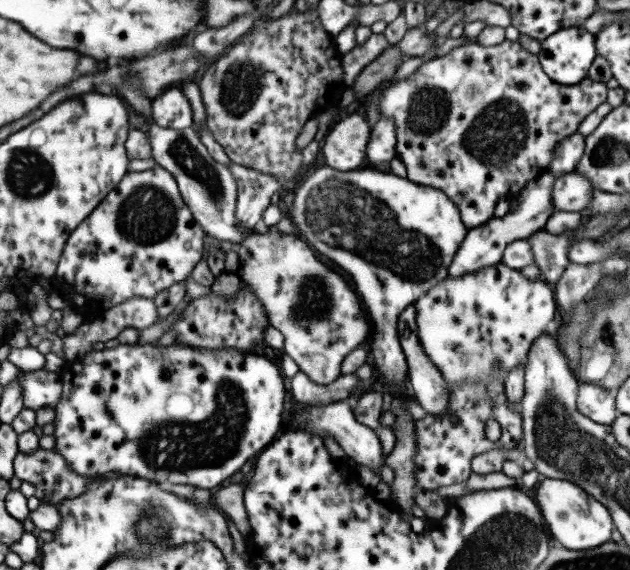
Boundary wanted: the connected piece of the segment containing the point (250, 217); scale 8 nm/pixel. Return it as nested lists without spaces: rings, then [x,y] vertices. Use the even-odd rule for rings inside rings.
[[[230,161],[228,169],[236,186],[235,224],[243,229],[256,228],[270,204],[270,197],[284,182]]]

